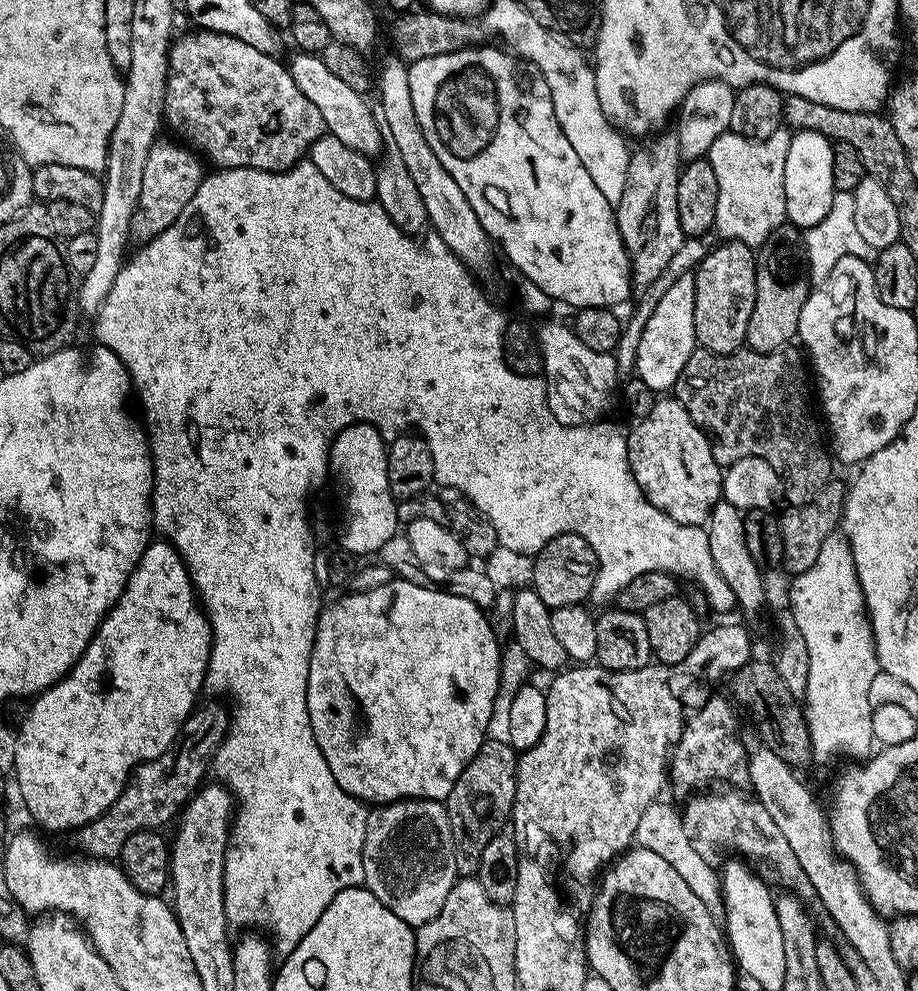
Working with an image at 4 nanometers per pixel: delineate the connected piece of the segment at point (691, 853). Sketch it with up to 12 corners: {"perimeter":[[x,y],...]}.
{"perimeter":[[657,800],[635,843],[661,855],[712,917],[724,917],[719,871],[686,837],[681,811]]}

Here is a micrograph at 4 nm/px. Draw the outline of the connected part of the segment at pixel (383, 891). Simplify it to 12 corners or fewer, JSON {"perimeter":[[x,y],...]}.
{"perimeter":[[373,807],[363,887],[402,922],[440,913],[456,885],[448,809]]}

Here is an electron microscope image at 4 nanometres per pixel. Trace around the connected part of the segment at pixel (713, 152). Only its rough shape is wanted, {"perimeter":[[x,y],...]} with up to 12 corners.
{"perimeter":[[793,133],[710,146],[715,231],[759,246],[786,224]]}

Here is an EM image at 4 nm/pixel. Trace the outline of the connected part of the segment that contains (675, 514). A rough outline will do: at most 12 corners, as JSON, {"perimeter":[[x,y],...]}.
{"perimeter":[[675,398],[628,437],[642,494],[703,525],[722,499],[709,437]]}

